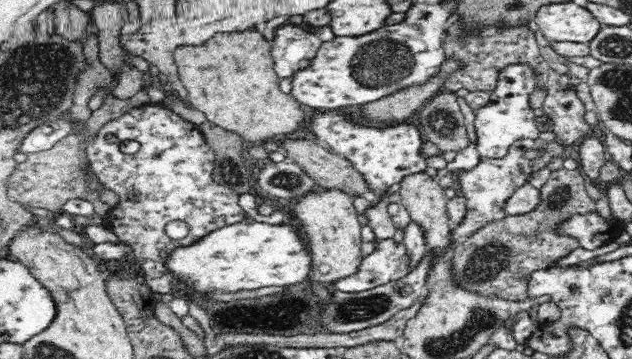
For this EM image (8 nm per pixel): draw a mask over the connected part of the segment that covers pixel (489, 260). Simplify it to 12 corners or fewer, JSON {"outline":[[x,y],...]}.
{"outline":[[582,171],[550,173],[539,202],[453,248],[458,282],[530,298],[531,274],[580,247],[558,232],[597,211]]}

